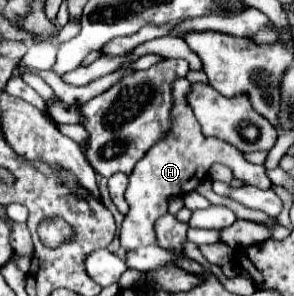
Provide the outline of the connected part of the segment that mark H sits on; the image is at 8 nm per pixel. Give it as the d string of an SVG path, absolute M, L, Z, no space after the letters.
M186 77L176 79L172 84L172 96L174 110L171 112L174 126L168 138L160 140L156 146L152 146L146 156L136 164L136 170L130 176L130 184L126 190L126 202L130 206L130 212L126 214L118 240L122 248L138 248L138 246L148 246L156 242L154 234L154 222L168 212L168 200L174 196L184 196L204 180L206 170L214 162L220 162L228 166L234 172L234 178L240 180L246 186L256 186L256 188L270 188L272 182L266 178L266 168L256 166L244 160L242 152L236 150L234 146L220 142L218 138L206 138L200 132L200 124L194 118L192 108L188 106L187 95L190 92L190 82Z

